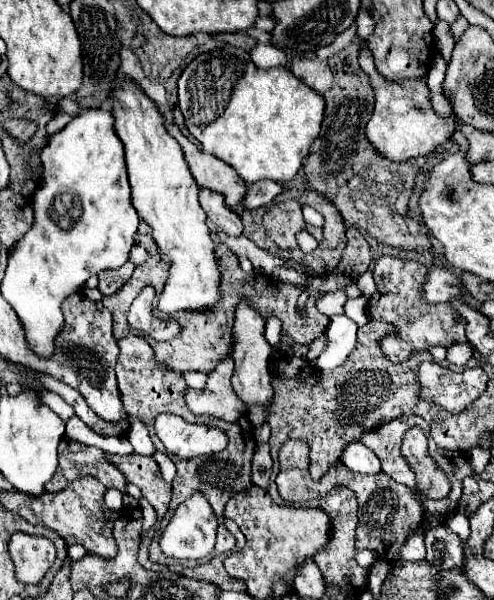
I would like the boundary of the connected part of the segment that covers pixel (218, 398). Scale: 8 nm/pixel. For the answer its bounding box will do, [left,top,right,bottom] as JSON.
[185,356,247,422]

